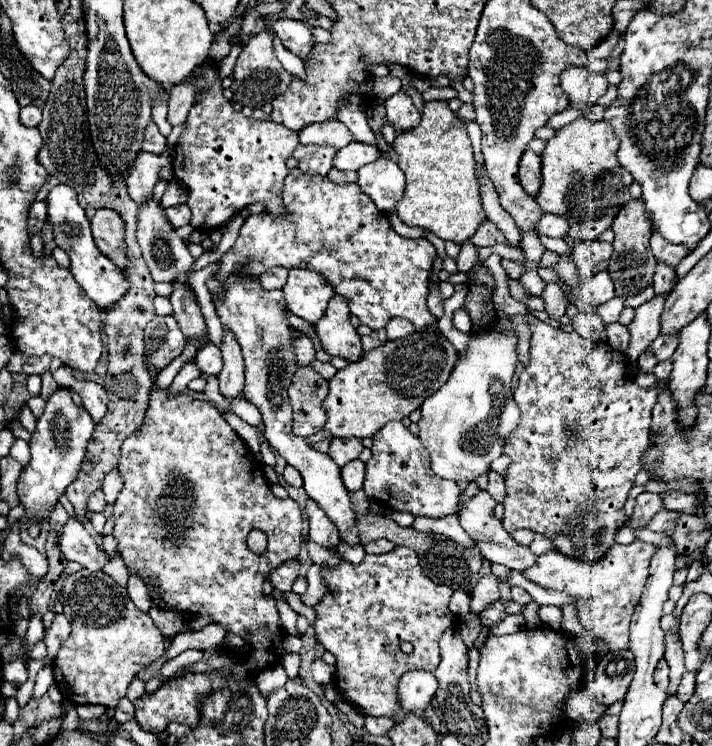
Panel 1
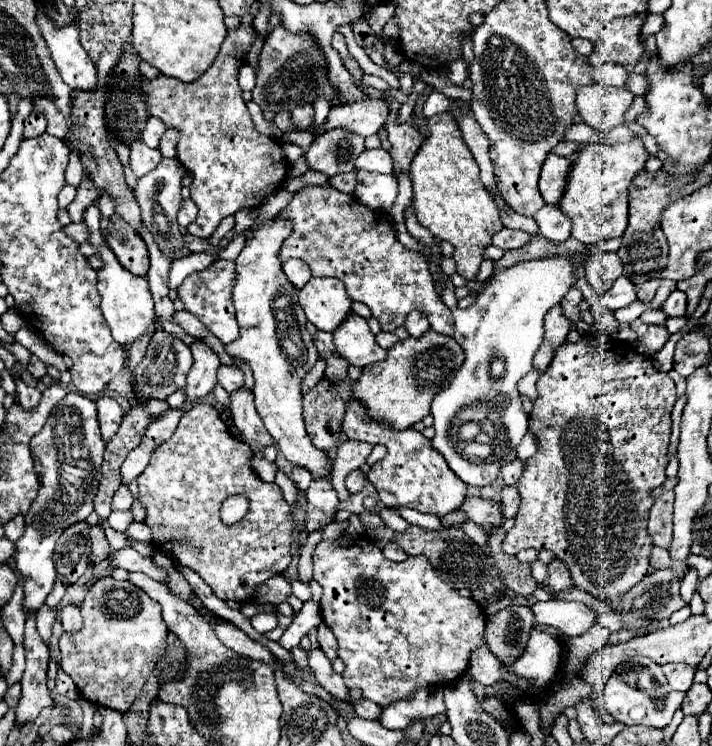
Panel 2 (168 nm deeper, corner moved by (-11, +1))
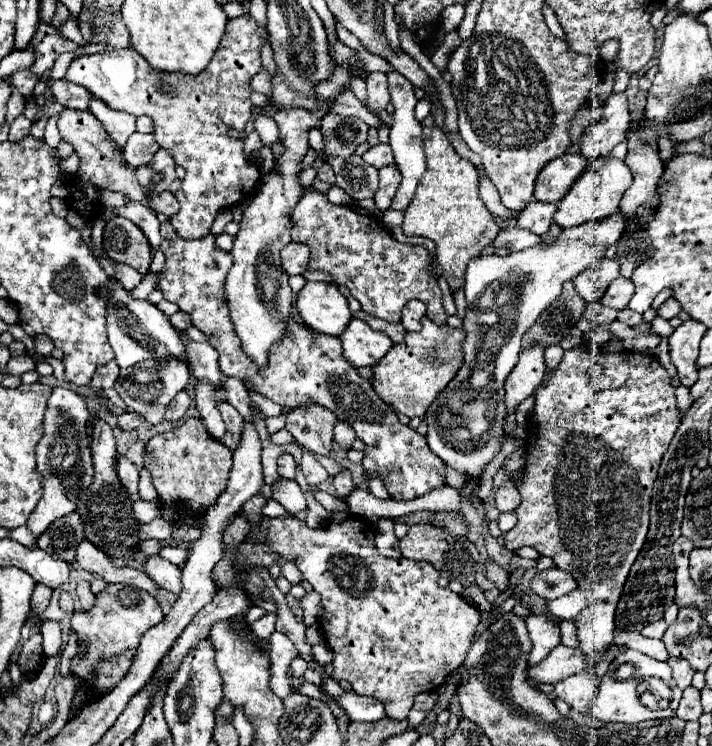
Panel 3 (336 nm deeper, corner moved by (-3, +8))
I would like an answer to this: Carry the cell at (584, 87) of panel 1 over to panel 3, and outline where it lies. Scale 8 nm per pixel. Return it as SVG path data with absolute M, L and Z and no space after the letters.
M624 92L610 94L604 104L604 118L584 130L582 138L582 154L588 160L602 160L612 154L614 146L626 140L626 132L630 128L630 112Z

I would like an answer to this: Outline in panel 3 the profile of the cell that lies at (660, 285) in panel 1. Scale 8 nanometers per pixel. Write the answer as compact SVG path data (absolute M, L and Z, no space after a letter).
M668 298L660 308L658 308L658 316L662 316L664 320L670 320L670 318L674 318L674 316L678 316L680 314L680 304L674 300L674 298Z

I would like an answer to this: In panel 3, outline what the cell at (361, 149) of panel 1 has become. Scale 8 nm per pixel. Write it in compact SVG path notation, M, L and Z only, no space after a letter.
M378 144L378 146L372 146L364 156L364 162L368 162L370 166L374 168L384 168L388 164L394 164L394 156L392 156L392 150L388 144Z

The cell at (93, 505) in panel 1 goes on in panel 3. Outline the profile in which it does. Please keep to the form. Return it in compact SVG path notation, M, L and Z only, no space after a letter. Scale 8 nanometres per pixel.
M120 456L118 458L118 476L120 476L120 482L122 486L130 492L130 494L136 494L138 492L138 468L126 458L126 456Z

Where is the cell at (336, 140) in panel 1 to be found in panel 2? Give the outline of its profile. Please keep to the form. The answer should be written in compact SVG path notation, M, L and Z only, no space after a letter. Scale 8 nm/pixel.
M372 97L358 103L332 107L326 117L326 123L318 129L318 133L344 127L346 131L354 131L360 137L368 137L378 133L380 127L384 127L384 123L388 121L388 113L388 103L384 99Z

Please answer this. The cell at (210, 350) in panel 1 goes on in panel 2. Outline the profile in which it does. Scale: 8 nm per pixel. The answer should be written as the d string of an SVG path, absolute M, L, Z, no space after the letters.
M220 365L220 371L218 371L218 383L228 391L236 391L238 387L242 387L244 383L244 375L238 367L234 365Z

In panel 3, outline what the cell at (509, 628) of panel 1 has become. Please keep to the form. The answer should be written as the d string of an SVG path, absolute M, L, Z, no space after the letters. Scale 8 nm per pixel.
M574 590L566 596L560 596L556 600L548 602L548 610L552 612L554 618L558 620L576 620L576 616L582 612L582 608L586 606L586 596L580 590Z

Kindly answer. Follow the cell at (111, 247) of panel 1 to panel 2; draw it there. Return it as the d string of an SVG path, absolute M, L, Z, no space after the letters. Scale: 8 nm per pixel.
M120 215L110 217L110 225L106 229L106 241L118 261L134 275L146 275L148 271L148 249L146 243L136 235L136 231L120 219Z

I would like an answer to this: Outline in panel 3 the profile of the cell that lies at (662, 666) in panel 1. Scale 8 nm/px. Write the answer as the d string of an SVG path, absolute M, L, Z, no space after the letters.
M670 658L668 660L672 672L674 672L674 682L680 690L688 688L692 684L692 676L696 674L696 670L684 660L684 658Z

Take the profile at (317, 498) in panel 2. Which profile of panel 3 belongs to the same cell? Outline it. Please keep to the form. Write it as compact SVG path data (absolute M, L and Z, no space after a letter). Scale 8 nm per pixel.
M304 452L300 464L302 464L302 472L310 486L316 486L328 478L328 472L324 470L324 466L316 460L316 456L312 452Z

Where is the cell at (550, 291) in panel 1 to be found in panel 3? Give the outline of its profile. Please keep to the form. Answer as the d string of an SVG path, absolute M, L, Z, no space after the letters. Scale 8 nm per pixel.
M534 346L526 352L520 352L520 360L504 382L504 402L506 414L516 412L518 404L534 394L534 388L544 378L544 348Z

